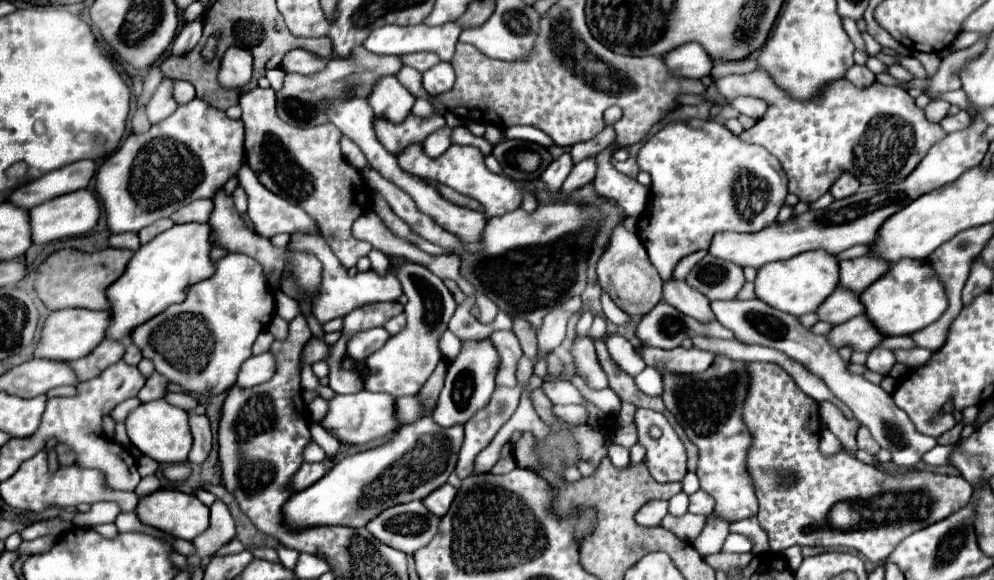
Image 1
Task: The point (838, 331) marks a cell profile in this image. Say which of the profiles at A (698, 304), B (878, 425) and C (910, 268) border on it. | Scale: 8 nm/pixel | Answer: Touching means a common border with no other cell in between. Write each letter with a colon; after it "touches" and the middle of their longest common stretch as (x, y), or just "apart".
A: apart
B: touches (831, 342)
C: touches (874, 325)

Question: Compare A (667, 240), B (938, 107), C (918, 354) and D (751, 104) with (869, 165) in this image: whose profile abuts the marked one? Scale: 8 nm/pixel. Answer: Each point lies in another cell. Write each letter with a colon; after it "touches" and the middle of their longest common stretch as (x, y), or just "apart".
A: touches (771, 155)
B: touches (929, 119)
C: apart
D: touches (753, 97)

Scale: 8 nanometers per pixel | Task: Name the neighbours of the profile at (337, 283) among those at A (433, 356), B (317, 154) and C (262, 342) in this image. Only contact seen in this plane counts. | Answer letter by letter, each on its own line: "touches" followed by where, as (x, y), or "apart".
A: touches (397, 279)
B: touches (332, 251)
C: apart

